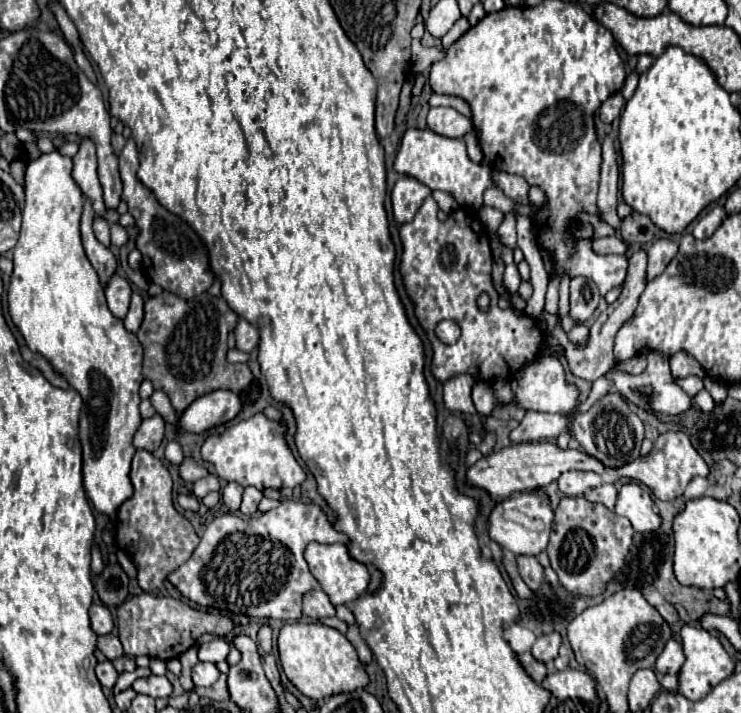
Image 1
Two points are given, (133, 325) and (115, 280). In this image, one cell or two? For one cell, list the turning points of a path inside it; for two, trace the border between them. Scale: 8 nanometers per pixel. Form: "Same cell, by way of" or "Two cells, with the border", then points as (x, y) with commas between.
Two cells, with the border (123, 320), (125, 319), (126, 313), (129, 311), (130, 301), (133, 293)

